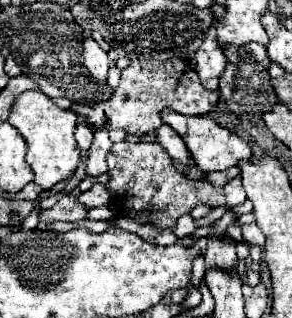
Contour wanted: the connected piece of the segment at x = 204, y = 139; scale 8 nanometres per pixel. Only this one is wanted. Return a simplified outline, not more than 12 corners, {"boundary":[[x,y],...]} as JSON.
{"boundary":[[161,112],[205,172],[251,158],[249,144],[209,116]]}

